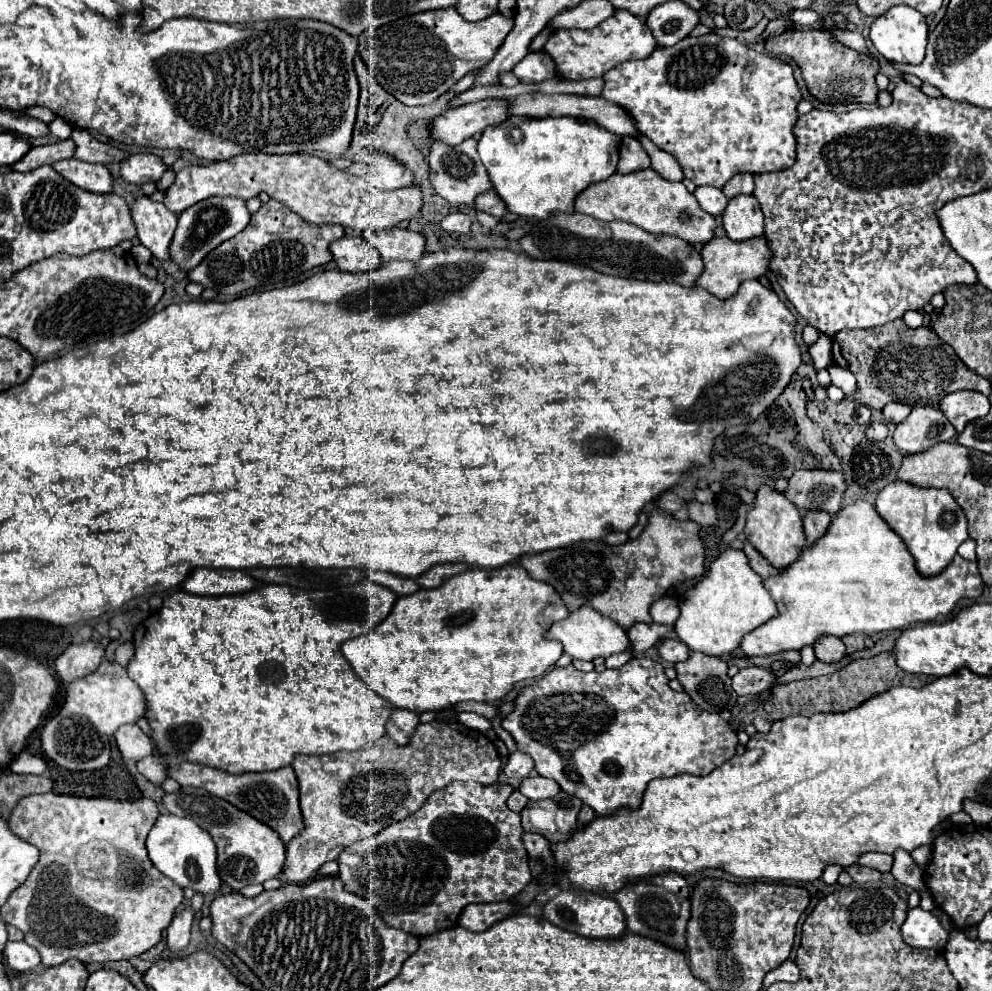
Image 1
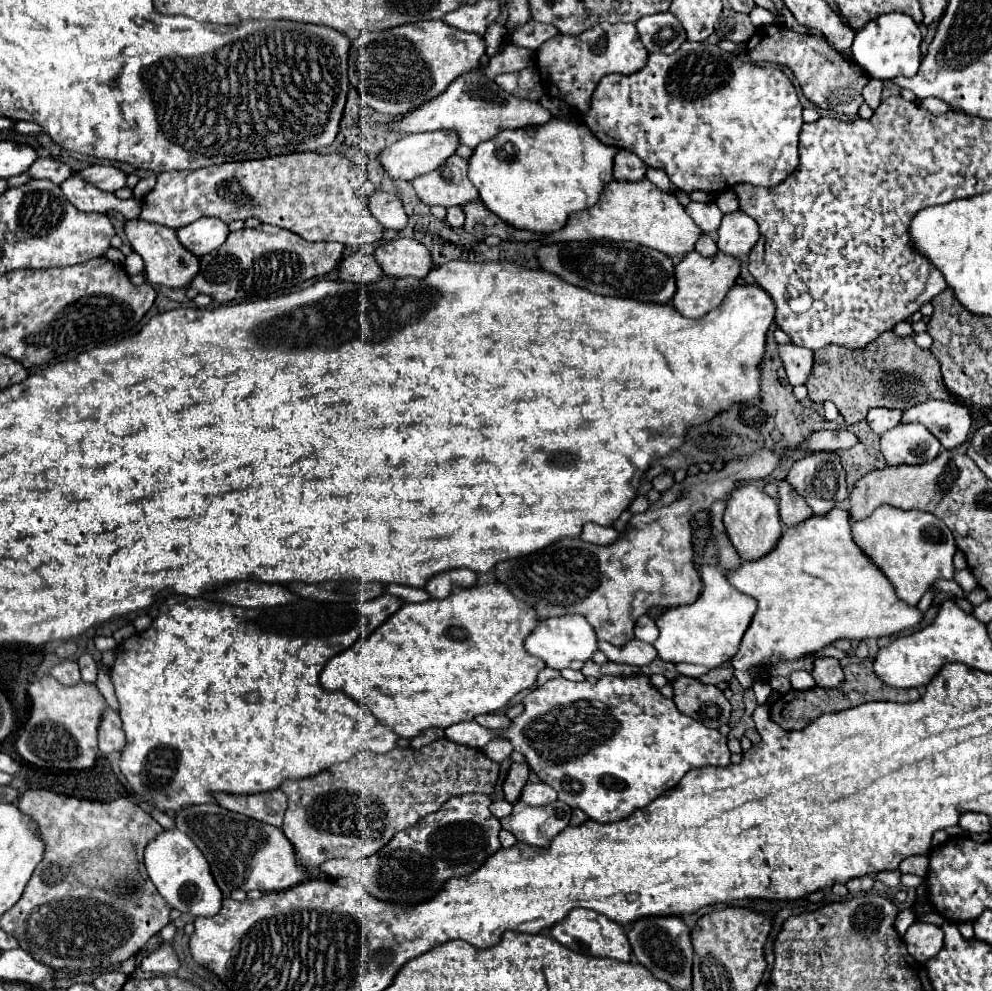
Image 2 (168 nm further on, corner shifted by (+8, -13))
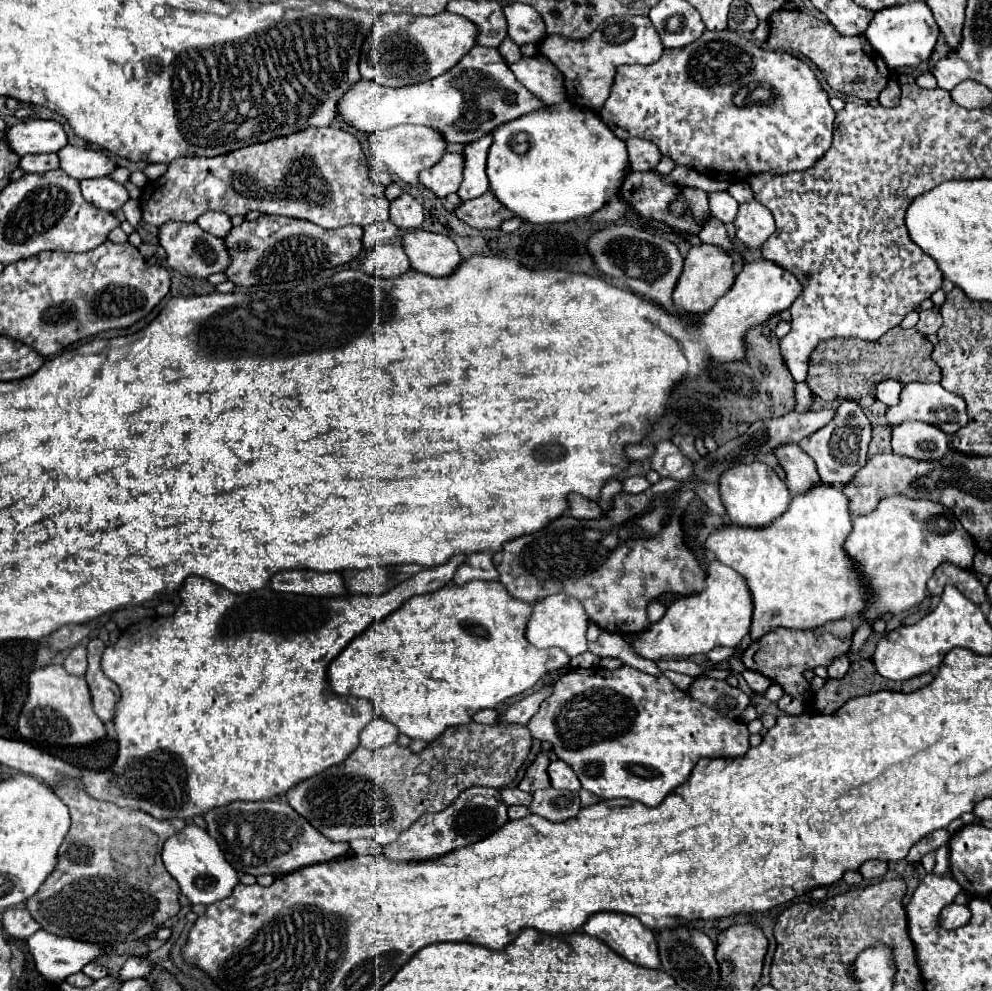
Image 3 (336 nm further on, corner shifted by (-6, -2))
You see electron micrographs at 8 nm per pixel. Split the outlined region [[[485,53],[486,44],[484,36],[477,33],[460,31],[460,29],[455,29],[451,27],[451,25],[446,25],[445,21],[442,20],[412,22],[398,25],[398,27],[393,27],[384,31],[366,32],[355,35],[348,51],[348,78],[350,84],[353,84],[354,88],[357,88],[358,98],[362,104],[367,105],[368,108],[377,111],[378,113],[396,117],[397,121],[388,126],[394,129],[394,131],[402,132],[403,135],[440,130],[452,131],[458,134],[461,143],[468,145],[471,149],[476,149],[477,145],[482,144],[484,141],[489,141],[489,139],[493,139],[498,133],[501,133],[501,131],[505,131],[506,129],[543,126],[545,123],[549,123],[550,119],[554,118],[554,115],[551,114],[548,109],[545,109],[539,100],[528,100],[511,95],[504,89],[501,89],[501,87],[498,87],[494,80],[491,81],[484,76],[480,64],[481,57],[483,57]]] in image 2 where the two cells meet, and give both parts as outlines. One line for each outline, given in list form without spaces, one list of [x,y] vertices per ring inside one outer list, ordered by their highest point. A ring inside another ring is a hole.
[[[425,20],[398,25],[379,32],[355,35],[348,51],[348,78],[357,88],[358,98],[363,105],[381,114],[400,119],[410,110],[442,95],[462,75],[480,68],[481,57],[486,53],[484,36],[474,32],[460,31],[442,20]]]
[[[480,67],[457,77],[442,95],[410,110],[388,126],[403,135],[440,130],[456,132],[461,143],[476,149],[477,145],[493,139],[501,131],[543,126],[553,118],[554,115],[539,100],[523,99],[507,93],[494,80],[486,78]]]

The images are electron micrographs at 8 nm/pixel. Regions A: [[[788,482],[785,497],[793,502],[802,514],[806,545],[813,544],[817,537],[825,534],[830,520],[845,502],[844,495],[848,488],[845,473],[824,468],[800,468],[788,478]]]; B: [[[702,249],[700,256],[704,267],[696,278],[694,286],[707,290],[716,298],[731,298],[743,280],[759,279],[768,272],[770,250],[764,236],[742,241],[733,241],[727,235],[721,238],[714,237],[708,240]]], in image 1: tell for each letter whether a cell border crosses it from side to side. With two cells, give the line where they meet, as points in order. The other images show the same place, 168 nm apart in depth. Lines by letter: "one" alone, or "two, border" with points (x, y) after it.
A: two, border (803, 515), (810, 508), (820, 508), (832, 516)
B: one

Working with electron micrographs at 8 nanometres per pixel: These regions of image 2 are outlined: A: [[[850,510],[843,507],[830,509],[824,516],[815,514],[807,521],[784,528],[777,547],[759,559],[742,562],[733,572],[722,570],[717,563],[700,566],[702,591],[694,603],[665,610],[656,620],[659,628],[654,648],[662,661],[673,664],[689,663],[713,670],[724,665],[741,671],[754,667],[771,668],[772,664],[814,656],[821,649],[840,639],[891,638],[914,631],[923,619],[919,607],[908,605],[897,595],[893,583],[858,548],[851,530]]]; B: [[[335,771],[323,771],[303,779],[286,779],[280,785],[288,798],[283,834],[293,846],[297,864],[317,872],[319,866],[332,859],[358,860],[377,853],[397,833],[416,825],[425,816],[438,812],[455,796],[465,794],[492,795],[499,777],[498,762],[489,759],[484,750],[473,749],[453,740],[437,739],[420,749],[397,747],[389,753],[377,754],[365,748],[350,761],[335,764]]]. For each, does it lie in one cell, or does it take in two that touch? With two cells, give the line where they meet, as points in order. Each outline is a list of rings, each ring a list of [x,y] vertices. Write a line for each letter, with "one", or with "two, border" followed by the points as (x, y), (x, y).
A: two, border (726, 572), (731, 584), (757, 602), (757, 608), (738, 648), (728, 663)
B: one

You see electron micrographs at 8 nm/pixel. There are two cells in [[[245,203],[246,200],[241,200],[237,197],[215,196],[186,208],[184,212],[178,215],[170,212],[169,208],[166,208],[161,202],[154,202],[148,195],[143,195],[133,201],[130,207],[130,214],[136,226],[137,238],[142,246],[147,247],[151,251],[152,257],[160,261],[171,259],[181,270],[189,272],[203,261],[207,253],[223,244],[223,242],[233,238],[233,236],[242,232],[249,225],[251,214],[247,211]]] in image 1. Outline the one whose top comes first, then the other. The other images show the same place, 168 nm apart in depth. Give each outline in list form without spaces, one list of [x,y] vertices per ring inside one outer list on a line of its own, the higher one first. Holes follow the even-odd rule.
[[[148,195],[133,201],[130,214],[141,245],[147,247],[157,260],[170,260],[170,245],[177,228],[178,214],[170,212],[161,202],[154,202]]]
[[[215,196],[186,208],[178,215],[178,224],[170,245],[172,262],[189,272],[203,261],[207,253],[242,232],[249,225],[251,214],[246,200],[232,196]]]

